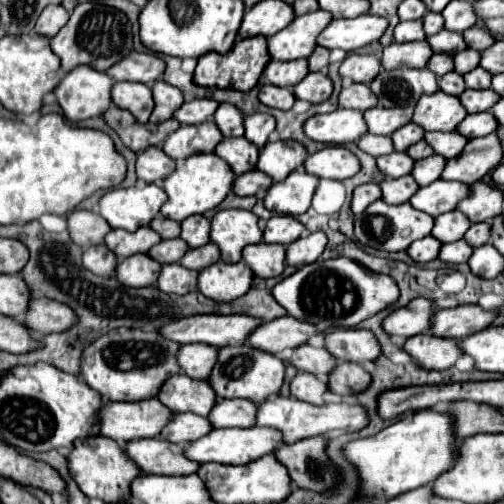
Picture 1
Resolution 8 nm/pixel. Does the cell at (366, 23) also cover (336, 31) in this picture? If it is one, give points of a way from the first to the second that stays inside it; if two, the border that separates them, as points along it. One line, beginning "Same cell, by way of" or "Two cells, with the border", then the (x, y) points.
Same cell, by way of (351, 33)

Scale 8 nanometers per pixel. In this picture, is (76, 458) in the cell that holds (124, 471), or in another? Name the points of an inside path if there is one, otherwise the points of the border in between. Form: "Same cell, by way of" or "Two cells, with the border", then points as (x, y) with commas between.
Same cell, by way of (100, 472)

